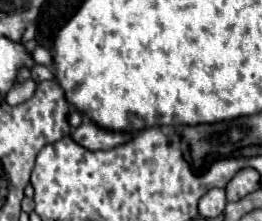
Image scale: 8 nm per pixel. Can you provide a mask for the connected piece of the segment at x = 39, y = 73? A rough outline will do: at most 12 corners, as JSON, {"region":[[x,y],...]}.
{"region":[[35,64],[31,68],[31,78],[53,80],[55,74],[51,68]]}

